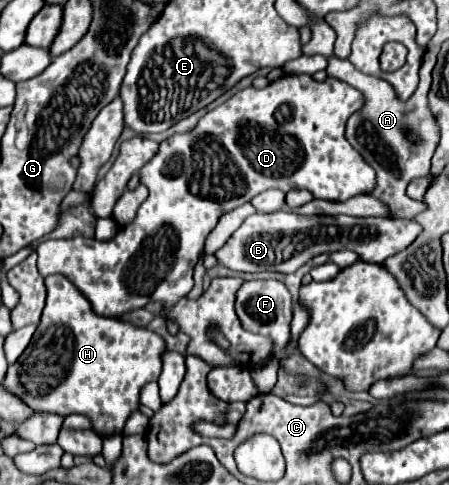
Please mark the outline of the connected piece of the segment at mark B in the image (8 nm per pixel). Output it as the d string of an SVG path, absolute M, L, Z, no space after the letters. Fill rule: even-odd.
M291 211L253 213L215 253L217 261L233 271L281 271L295 273L319 253L351 249L367 263L383 263L387 257L407 249L421 233L421 225L409 219L391 217L349 217L349 215L297 215Z

